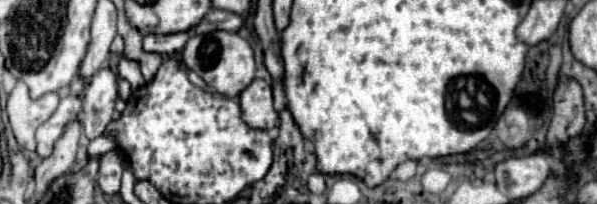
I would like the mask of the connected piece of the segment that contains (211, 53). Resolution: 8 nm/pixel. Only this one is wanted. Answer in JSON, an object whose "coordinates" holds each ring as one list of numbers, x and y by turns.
{"coordinates":[[230,31,192,35,182,49,182,63,186,65,186,69,198,73,210,89,226,97,240,95,250,85,250,81,254,79,254,71,256,71,254,51,250,43,242,39,238,33,230,33]]}

